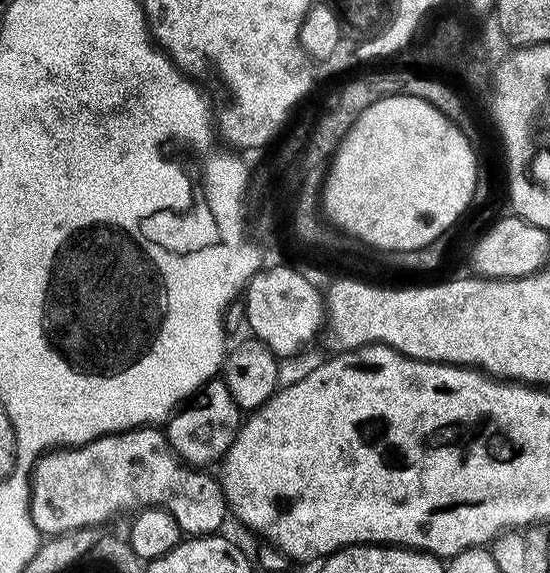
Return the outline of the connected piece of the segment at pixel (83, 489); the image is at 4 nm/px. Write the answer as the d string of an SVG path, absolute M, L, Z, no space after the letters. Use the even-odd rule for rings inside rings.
M156 426L133 427L130 431L116 431L114 435L100 435L98 439L92 439L90 443L85 443L82 447L66 447L64 449L47 451L37 460L33 469L32 487L30 489L30 519L34 523L35 528L41 531L42 536L48 537L50 535L62 535L68 531L83 529L84 527L100 528L102 526L101 523L115 518L116 515L123 514L124 511L136 513L142 508L157 507L169 513L186 536L200 537L202 535L212 535L222 530L221 522L224 521L225 515L227 519L227 508L220 482L214 476L212 479L209 474L208 470L190 467L189 464L184 463L175 453L175 449L169 443L169 438L165 435L164 430L158 429Z

